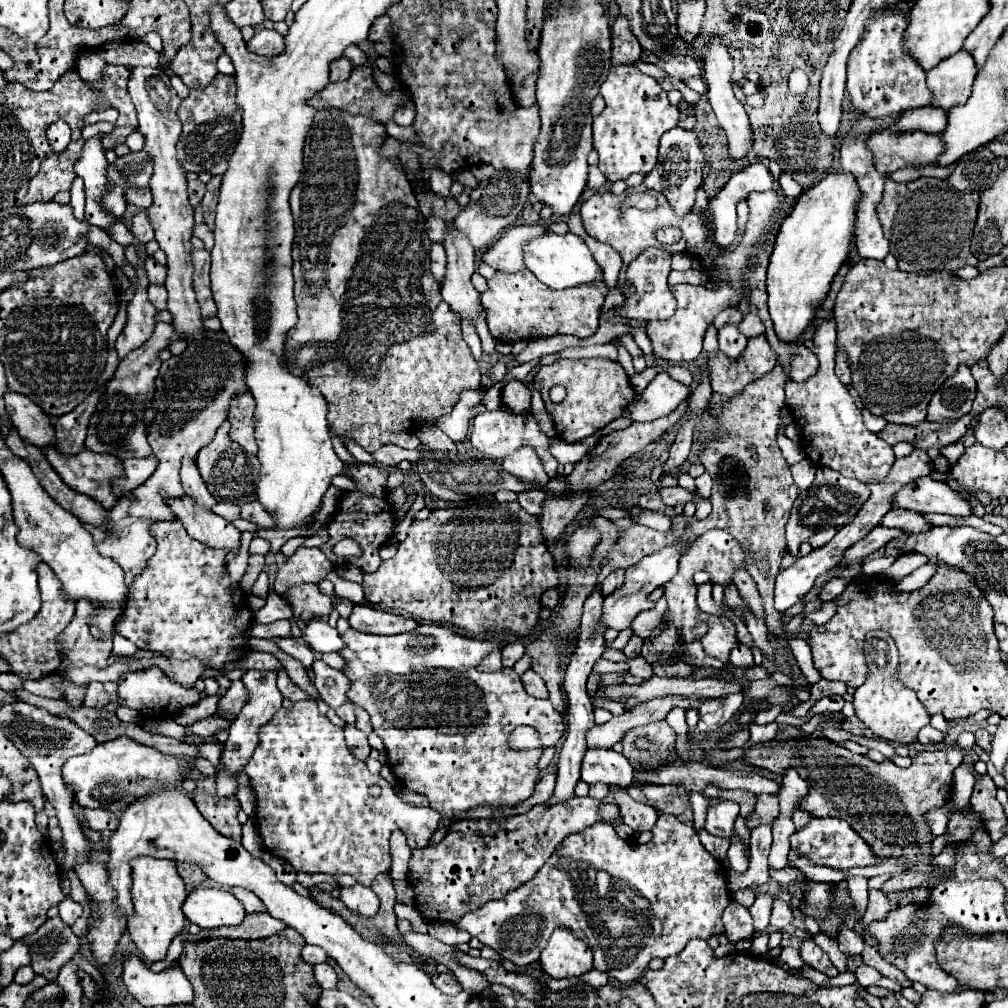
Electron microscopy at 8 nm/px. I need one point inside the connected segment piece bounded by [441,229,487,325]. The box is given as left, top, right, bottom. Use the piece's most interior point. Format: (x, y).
(457, 290)

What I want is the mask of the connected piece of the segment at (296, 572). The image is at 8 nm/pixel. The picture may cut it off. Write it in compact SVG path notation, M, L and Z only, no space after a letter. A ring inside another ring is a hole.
M299 547L277 571L273 589L277 595L285 595L293 585L319 583L333 571L333 563L319 547Z

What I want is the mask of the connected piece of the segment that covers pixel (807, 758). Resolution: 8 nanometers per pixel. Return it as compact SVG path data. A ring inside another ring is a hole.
M805 735L787 745L765 743L751 747L745 753L745 761L781 775L787 767L795 767L809 783L809 795L801 801L801 809L815 817L845 819L879 857L905 857L917 863L915 871L935 869L929 865L933 837L923 821L923 813L943 805L951 797L953 771L963 761L963 751L957 743L943 743L937 749L919 751L907 769L897 767L889 759L875 763L815 735Z

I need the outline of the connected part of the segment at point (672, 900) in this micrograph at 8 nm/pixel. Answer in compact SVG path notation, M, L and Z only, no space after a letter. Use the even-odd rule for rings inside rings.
M661 813L651 835L651 841L643 845L635 839L623 841L615 829L605 823L567 835L549 857L559 861L547 861L531 881L523 883L507 897L489 901L477 911L467 913L455 923L455 927L479 937L483 945L489 945L501 953L503 959L509 959L521 967L537 961L553 929L563 925L581 937L589 947L597 945L597 971L603 971L621 985L627 985L645 973L651 959L665 959L681 953L693 937L709 939L715 933L723 933L721 913L731 901L723 865L701 845L693 827L681 823L675 815ZM585 905L591 905L591 913Z

